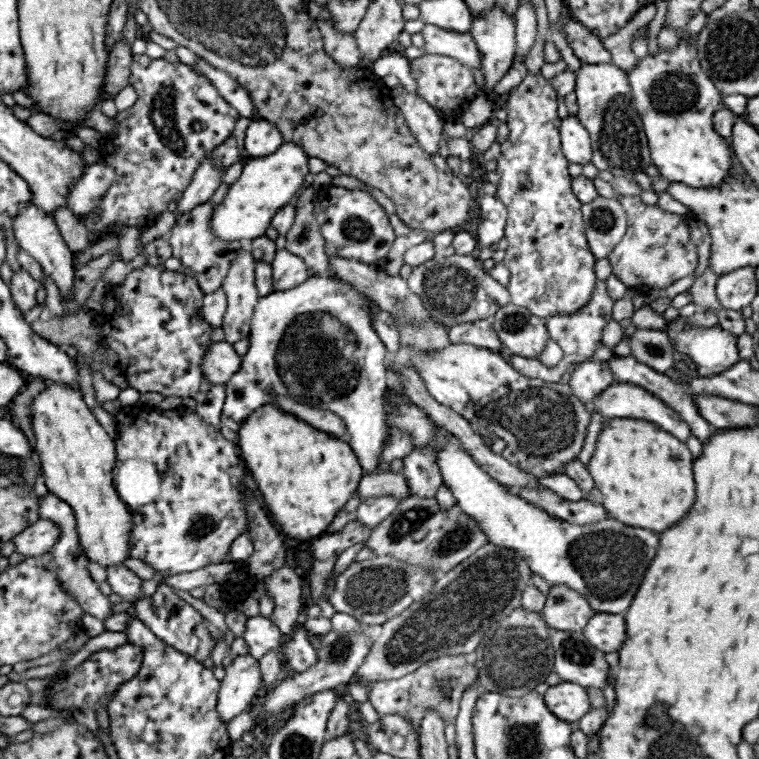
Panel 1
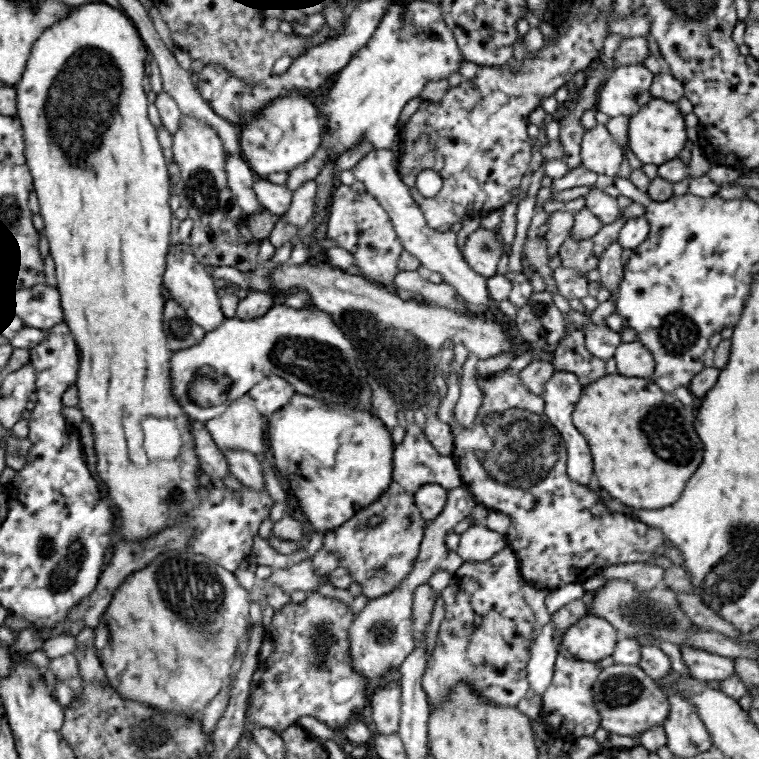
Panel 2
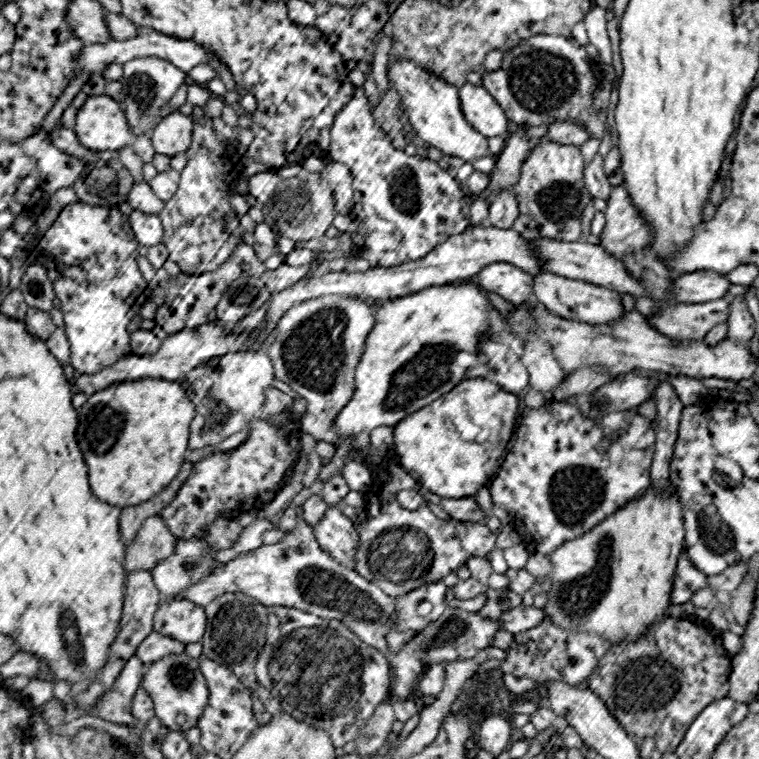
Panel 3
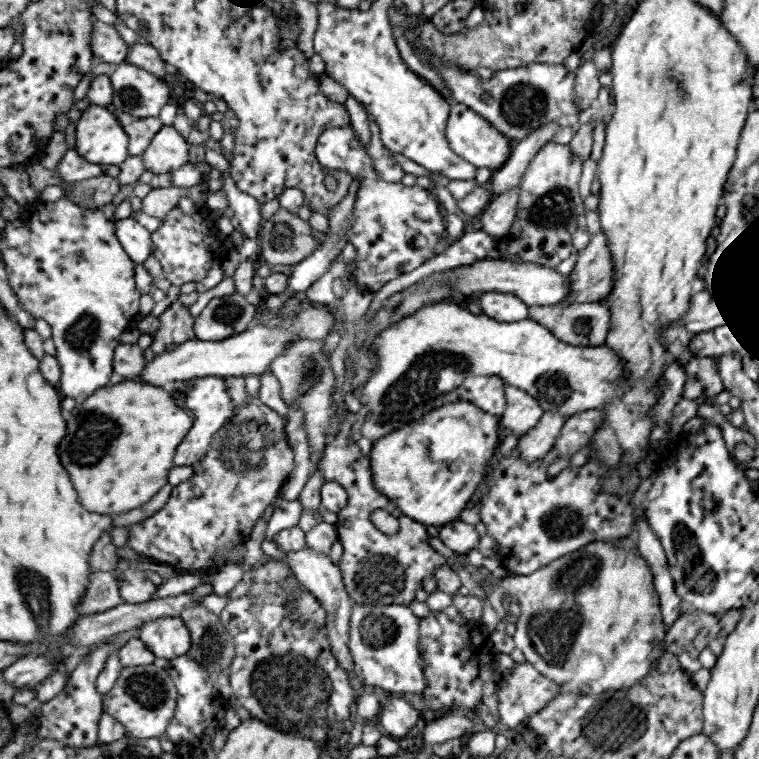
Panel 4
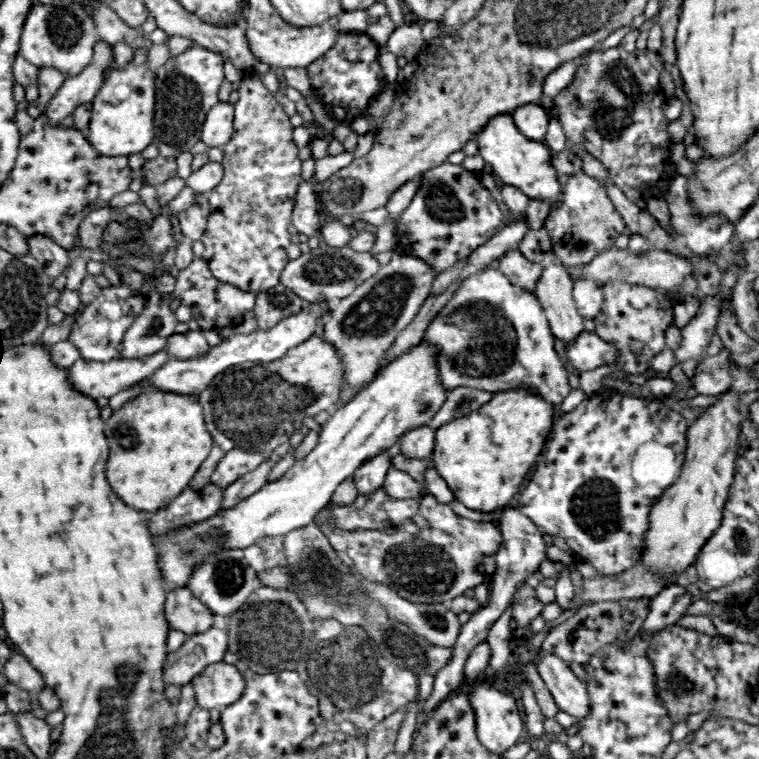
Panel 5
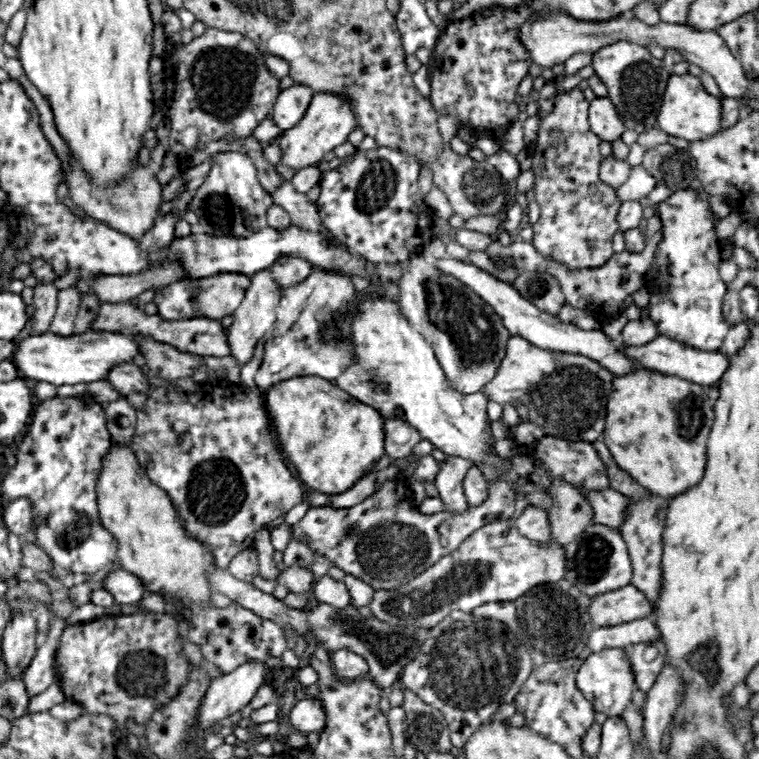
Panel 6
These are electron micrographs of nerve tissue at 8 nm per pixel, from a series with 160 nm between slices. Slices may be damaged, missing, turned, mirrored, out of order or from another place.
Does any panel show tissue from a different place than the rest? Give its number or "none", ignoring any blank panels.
none

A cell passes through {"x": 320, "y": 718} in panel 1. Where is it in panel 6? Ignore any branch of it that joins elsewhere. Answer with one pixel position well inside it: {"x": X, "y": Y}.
{"x": 308, "y": 717}

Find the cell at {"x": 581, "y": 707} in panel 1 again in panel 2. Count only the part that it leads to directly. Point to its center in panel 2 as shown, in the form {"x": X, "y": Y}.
{"x": 628, "y": 702}

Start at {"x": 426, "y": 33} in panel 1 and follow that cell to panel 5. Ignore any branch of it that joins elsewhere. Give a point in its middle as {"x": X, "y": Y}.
{"x": 276, "y": 43}

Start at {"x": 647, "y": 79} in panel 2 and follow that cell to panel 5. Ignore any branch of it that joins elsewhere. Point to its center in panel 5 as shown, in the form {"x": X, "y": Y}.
{"x": 189, "y": 85}

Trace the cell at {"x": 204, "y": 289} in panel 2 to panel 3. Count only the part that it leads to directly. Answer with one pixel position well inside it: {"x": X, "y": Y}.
{"x": 624, "y": 230}

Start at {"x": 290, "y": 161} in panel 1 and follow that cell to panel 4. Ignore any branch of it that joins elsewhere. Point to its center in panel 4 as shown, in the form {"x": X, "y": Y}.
{"x": 360, "y": 54}

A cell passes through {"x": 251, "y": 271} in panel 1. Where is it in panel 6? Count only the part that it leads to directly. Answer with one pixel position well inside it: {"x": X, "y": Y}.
{"x": 258, "y": 313}

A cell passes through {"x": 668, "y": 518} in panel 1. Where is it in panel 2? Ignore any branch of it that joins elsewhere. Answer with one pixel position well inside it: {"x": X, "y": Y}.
{"x": 641, "y": 442}

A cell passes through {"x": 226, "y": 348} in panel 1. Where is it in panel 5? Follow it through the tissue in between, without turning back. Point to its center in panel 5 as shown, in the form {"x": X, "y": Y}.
{"x": 588, "y": 351}

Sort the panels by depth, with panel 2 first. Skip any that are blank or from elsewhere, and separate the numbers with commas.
2, 4, 3, 6, 5, 1

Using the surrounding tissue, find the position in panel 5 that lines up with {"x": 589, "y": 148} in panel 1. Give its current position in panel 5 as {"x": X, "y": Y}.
{"x": 210, "y": 128}

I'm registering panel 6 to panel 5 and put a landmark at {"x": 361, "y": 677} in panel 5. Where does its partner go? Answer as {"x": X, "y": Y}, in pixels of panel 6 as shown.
{"x": 451, "y": 666}

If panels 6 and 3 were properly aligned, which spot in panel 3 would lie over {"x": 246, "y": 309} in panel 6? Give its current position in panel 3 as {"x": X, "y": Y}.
{"x": 540, "y": 312}

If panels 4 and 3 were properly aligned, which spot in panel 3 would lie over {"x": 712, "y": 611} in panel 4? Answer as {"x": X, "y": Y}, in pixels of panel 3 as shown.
{"x": 730, "y": 579}

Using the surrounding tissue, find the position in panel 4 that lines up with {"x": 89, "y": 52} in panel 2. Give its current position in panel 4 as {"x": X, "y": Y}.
{"x": 669, "y": 52}

